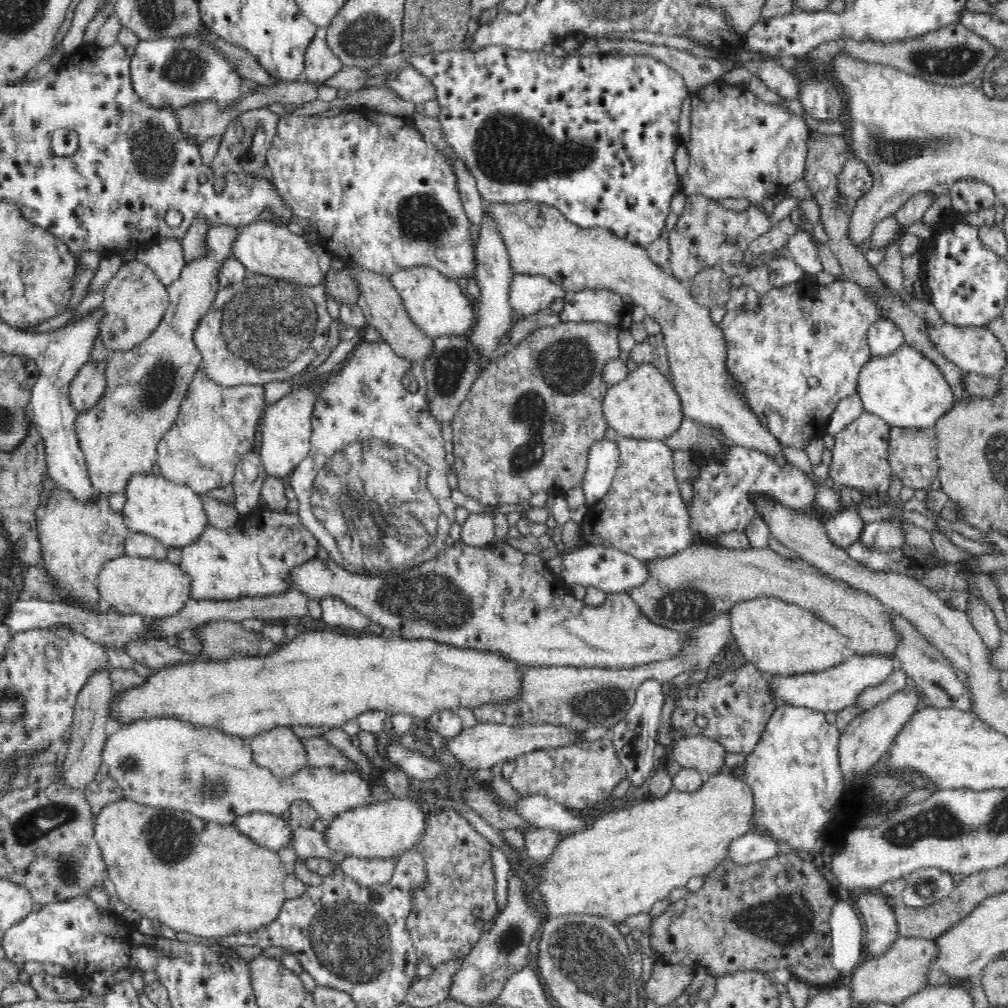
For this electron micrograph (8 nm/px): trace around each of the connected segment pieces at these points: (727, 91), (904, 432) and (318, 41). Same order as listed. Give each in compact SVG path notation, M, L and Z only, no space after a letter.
M725 82L708 84L690 92L689 165L681 177L685 195L702 195L714 199L746 198L753 206L760 206L762 198L776 195L798 179L802 179L808 151L808 125L797 111L781 103L767 103L741 84Z
M889 427L887 459L891 471L902 481L904 486L913 489L927 489L937 479L937 432L930 428Z
M316 30L304 51L302 77L310 82L322 82L344 68L327 43L327 31Z

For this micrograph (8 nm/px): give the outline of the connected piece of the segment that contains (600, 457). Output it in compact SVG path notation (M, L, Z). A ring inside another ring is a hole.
M600 437L589 448L587 469L581 483L586 505L596 504L606 494L620 462L618 443Z

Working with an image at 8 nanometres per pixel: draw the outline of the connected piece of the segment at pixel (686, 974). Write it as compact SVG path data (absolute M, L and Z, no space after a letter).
M658 960L646 982L644 998L658 1006L673 1004L678 996L686 994L692 980L701 972L702 969L693 964L672 964Z

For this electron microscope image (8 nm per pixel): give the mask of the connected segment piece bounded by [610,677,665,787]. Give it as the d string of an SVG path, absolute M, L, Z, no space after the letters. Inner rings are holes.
M654 677L644 679L637 688L633 703L626 714L621 716L620 722L614 726L612 738L618 763L626 768L627 778L632 786L641 787L647 780L650 772L654 770L654 750L657 746L655 741L656 730L658 730L662 706L664 706L664 692L662 683Z

